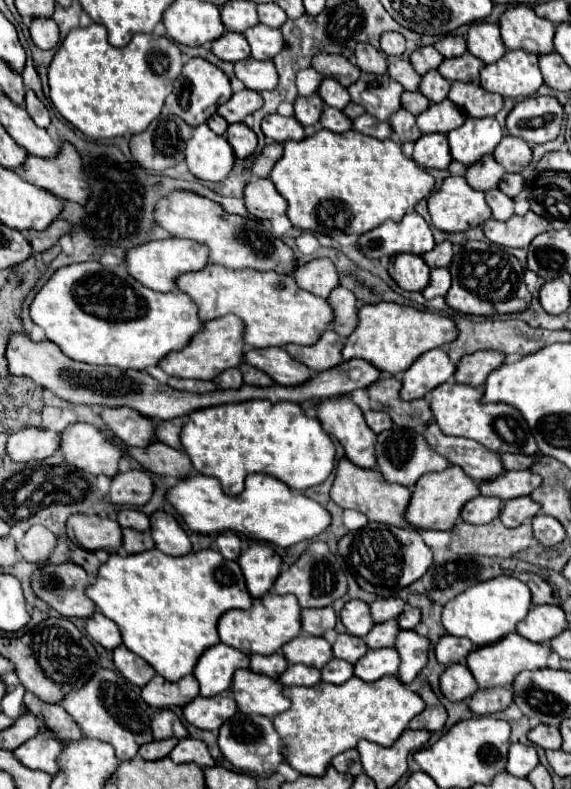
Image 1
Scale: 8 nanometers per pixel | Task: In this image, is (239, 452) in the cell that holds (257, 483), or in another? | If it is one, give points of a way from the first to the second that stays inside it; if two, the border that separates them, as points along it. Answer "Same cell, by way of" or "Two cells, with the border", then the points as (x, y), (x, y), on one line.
Two cells, with the border (232, 495), (239, 495), (239, 493), (243, 492), (247, 475), (252, 475), (253, 473), (264, 473), (285, 483)

